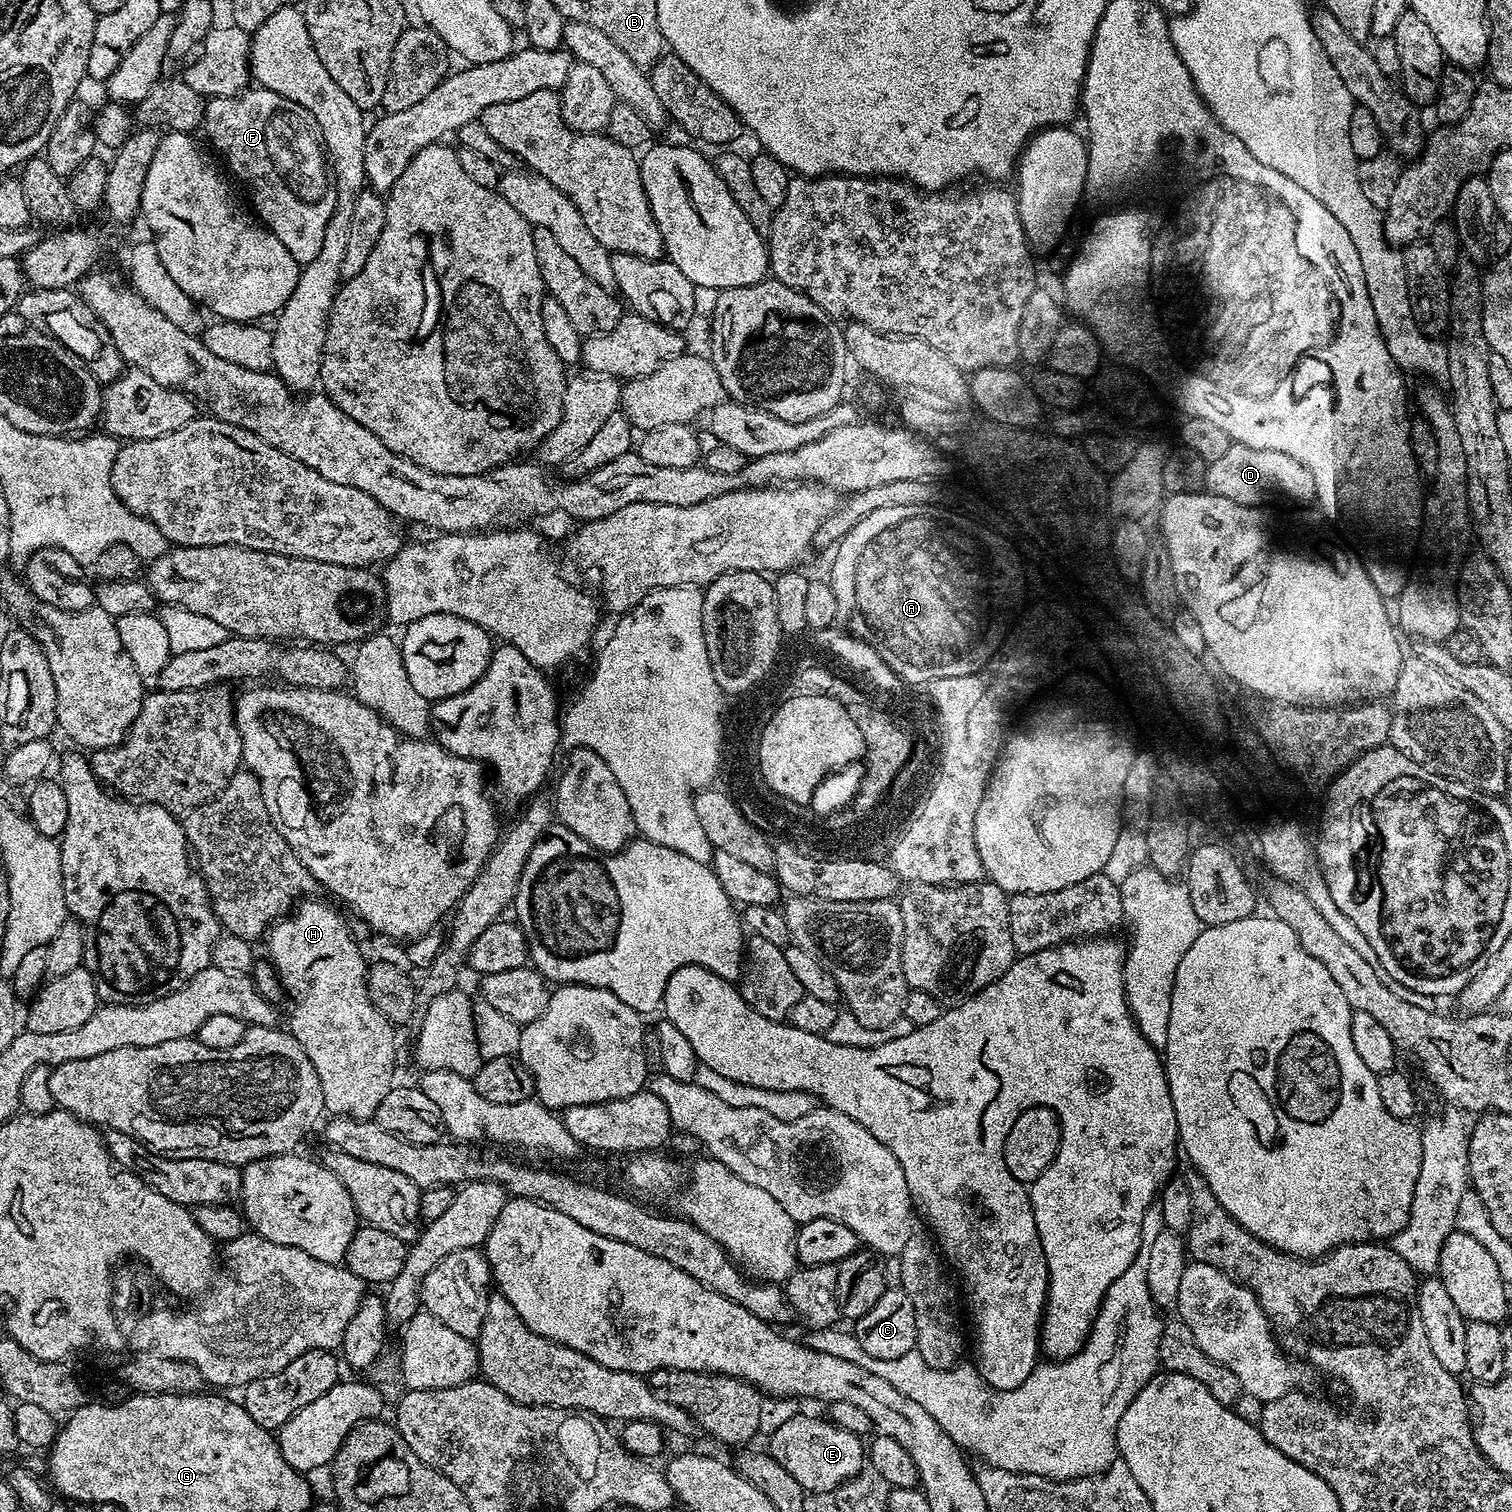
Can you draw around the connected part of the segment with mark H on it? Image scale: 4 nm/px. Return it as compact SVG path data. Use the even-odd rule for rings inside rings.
M312 898L301 899L291 914L277 920L268 929L267 959L275 968L286 996L288 992L292 999L292 1017L287 1027L318 1074L325 1113L349 1116L352 1120L370 1120L375 1117L378 1106L382 1106L382 1098L386 1098L394 1086L392 1075L396 1072L397 1029L368 996L366 959L360 953L347 922L330 905L308 899Z

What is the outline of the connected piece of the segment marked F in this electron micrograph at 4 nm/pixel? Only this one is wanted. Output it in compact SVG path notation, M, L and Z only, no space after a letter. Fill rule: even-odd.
M259 86L245 87L243 92L233 96L213 96L204 106L202 132L220 152L228 155L227 171L237 176L248 187L252 195L251 207L265 228L273 232L290 250L296 263L303 266L314 262L322 250L322 240L326 238L326 226L334 214L336 206L336 182L330 171L330 161L324 150L324 139L314 114L282 94Z

